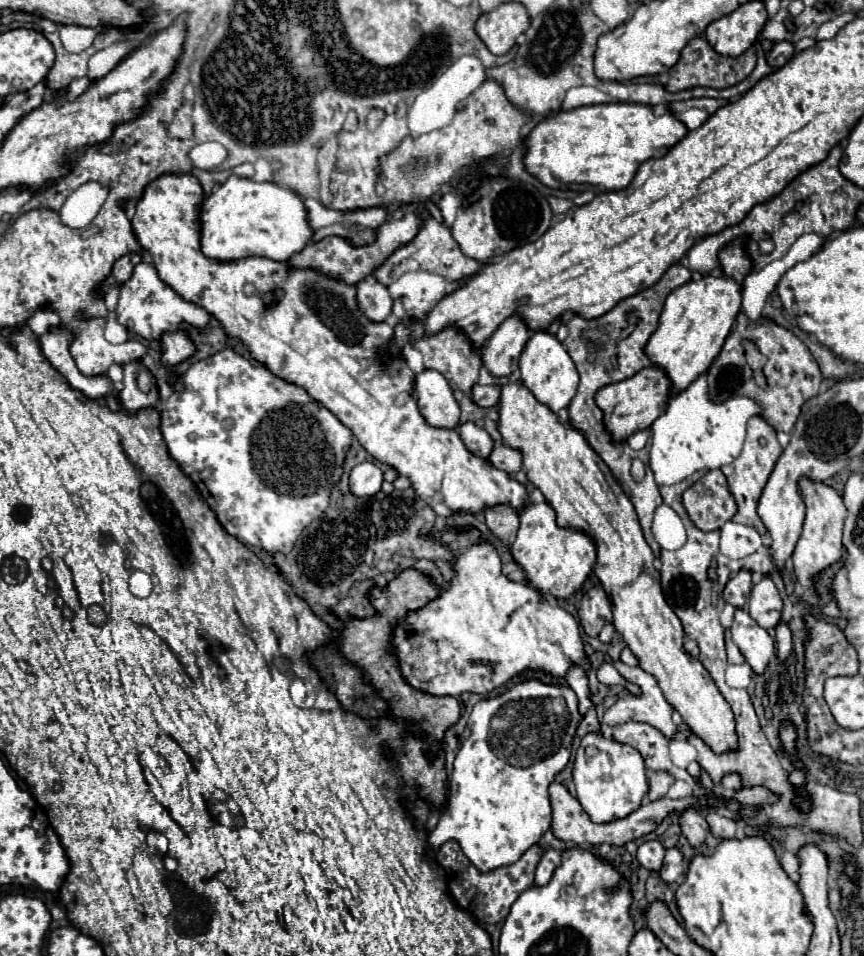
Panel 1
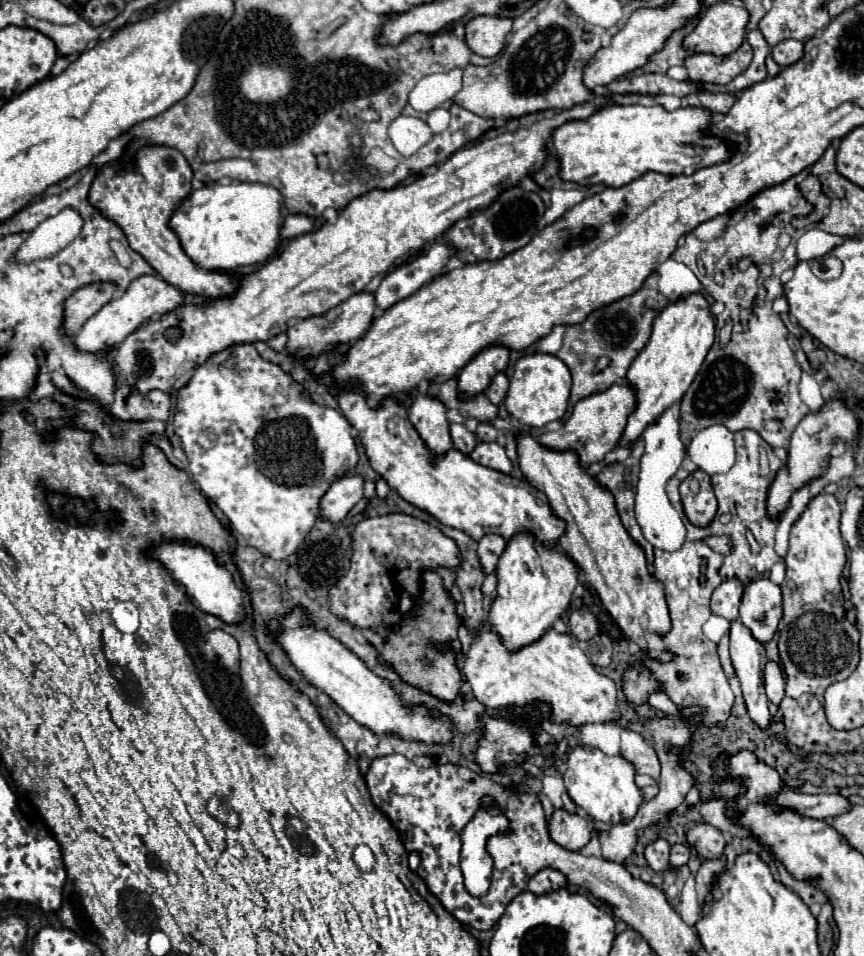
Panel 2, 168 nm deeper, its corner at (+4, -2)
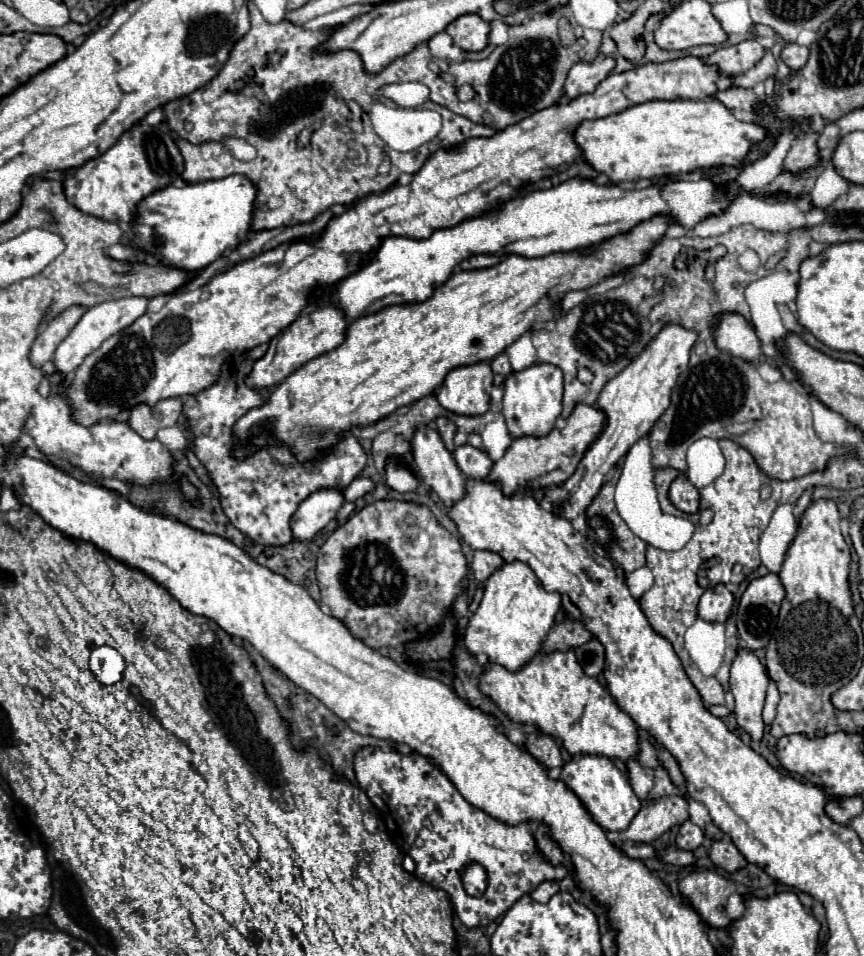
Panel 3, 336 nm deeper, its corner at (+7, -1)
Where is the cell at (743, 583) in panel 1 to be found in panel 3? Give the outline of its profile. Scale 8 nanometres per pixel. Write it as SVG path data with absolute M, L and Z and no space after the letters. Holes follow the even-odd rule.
M716 584L714 588L706 590L698 604L698 614L702 620L708 622L726 622L732 614L734 596L724 584Z

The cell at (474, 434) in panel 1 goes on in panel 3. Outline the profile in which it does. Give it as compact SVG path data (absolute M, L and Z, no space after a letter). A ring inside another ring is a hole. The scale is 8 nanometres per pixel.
M436 418L436 420L434 420L434 426L436 426L436 430L440 432L440 436L442 436L446 448L448 448L450 452L454 452L454 448L456 448L456 446L454 446L456 424L454 424L452 420L448 420L448 418Z

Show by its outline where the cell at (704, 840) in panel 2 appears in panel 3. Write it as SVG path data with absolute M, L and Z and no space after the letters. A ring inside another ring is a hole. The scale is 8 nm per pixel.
M726 838L726 842L712 840L710 848L708 848L708 856L716 866L720 866L728 872L736 872L738 868L742 868L746 864L746 858L738 852L738 848L728 838Z

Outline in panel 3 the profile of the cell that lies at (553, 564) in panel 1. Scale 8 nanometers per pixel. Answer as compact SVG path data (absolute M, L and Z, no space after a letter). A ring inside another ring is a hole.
M520 560L504 562L484 584L484 598L466 628L466 648L472 654L484 652L490 662L516 672L542 648L560 604L562 596L544 590L528 564Z

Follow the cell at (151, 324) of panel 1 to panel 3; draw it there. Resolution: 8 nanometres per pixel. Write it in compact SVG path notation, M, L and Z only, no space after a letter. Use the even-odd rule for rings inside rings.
M130 296L130 298L120 298L120 300L108 300L102 304L96 304L92 308L88 308L84 312L84 316L80 318L80 322L70 330L70 334L62 340L62 344L56 348L54 354L54 366L60 374L70 374L72 370L76 370L82 360L92 354L96 348L100 348L100 344L108 338L114 336L116 332L128 328L128 324L132 324L136 318L140 318L146 312L150 298L144 296Z

